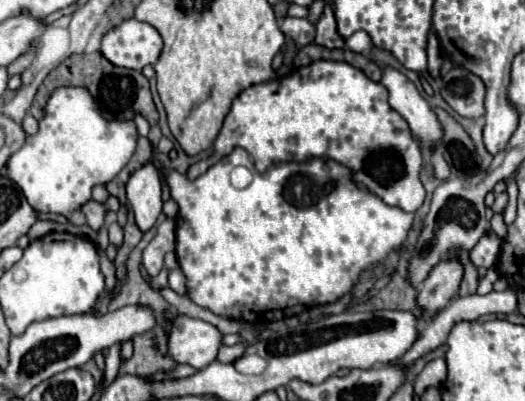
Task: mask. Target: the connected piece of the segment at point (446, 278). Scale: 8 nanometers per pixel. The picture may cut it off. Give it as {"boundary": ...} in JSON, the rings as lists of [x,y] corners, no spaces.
{"boundary":[[[458,259],[440,261],[424,281],[418,293],[418,305],[424,309],[424,317],[434,315],[458,293],[464,269]]]}

